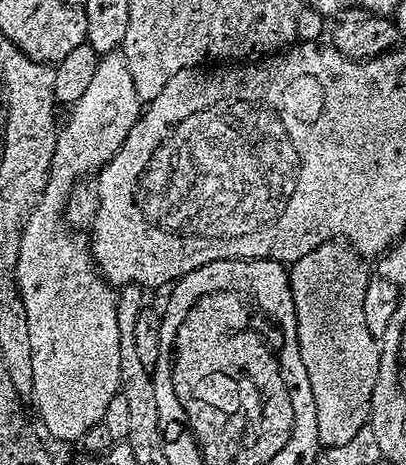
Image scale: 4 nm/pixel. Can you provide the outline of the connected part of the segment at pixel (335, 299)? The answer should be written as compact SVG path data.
M319 249L300 257L289 268L289 298L294 303L294 315L298 318L298 355L310 382L308 395L316 405L318 442L323 448L347 444L357 430L368 422L370 398L378 376L379 340L368 331L364 319L364 297L366 283L350 267L341 267L330 249Z

